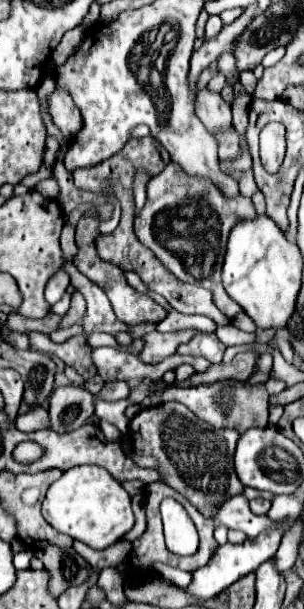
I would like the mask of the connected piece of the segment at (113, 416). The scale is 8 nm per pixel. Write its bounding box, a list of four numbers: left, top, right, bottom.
[94,397,130,435]

